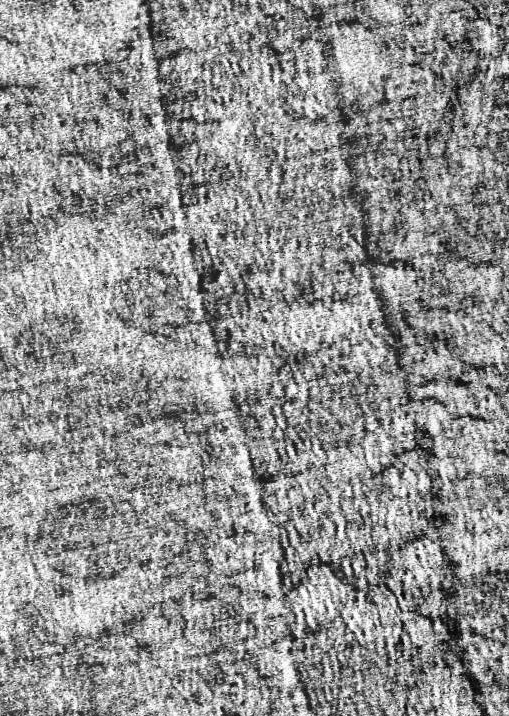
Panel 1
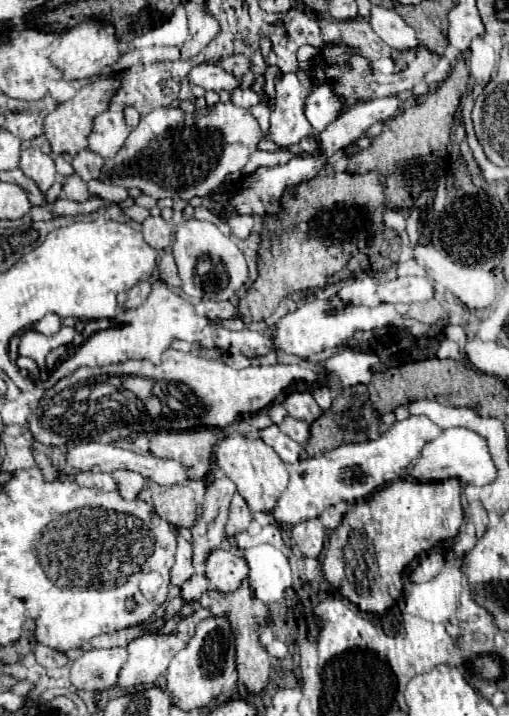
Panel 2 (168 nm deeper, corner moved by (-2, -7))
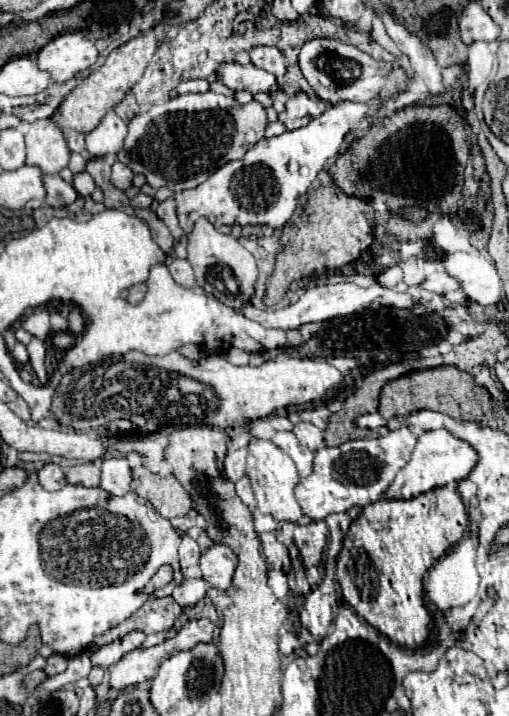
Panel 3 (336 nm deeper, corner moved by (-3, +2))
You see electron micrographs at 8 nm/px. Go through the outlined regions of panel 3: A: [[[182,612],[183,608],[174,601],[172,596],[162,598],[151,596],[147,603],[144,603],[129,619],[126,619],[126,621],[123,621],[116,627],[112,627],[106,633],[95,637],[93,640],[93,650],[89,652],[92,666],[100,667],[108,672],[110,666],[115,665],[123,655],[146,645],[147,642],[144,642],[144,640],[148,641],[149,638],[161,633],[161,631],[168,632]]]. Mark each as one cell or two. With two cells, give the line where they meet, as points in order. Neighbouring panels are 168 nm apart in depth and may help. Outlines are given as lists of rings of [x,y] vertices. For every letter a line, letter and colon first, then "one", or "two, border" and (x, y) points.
A: two, border (148, 638), (139, 630), (131, 630), (115, 640), (93, 647)

